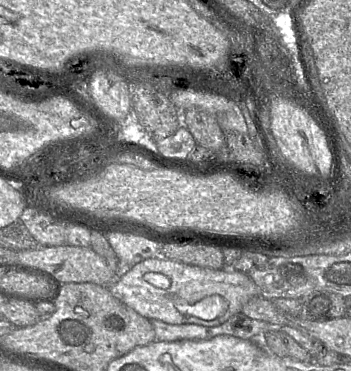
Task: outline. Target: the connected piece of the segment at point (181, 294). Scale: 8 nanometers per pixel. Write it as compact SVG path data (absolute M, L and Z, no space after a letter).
M157 256L134 265L129 271L117 277L108 285L111 294L141 316L156 319L172 325L196 324L206 327L219 326L240 313L243 306L258 296L258 287L243 272L230 268L210 269Z

